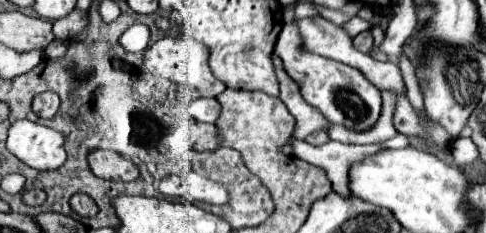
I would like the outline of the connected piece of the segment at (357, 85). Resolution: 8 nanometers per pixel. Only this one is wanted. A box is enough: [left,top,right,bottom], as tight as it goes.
[275,23,381,131]

